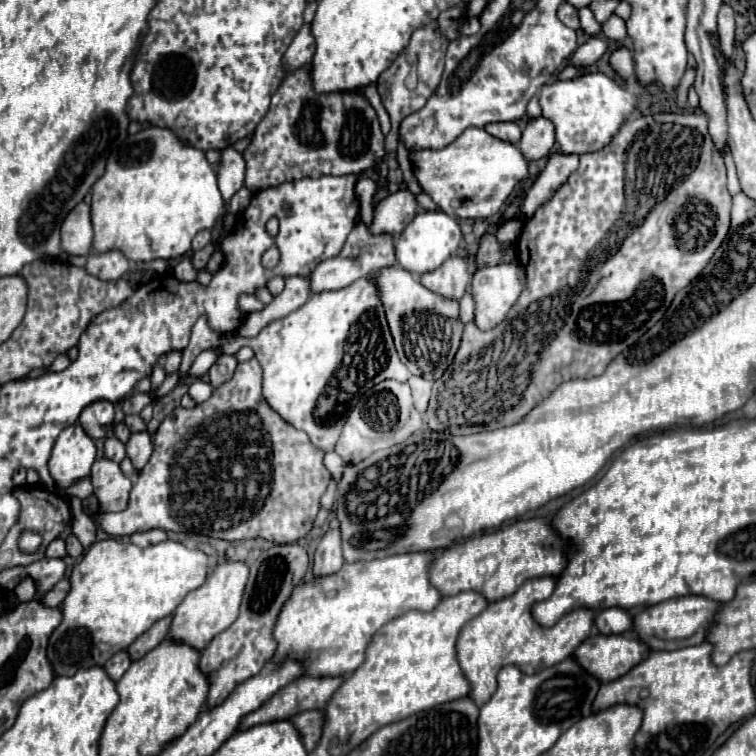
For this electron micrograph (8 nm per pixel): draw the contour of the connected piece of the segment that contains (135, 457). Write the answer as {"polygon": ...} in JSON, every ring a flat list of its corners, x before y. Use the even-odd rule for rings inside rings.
{"polygon":[[147,432,131,434,131,438,127,442,127,456,131,458,135,470,141,470,149,462,151,452,153,452,153,444,151,444,151,438]]}

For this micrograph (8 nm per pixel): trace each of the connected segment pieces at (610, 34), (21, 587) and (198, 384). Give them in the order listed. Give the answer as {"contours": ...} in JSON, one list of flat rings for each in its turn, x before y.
{"contours":[[[611,16,611,18,603,24,603,34,605,34,607,38,613,38,613,40,627,38,625,20,623,20,623,18,619,18,619,16]],[[23,578,17,586,15,586,15,596,19,602,29,602,35,598,35,582,31,582,31,578]],[[195,380,195,382,189,386,189,396,191,396,197,404,205,402,211,394,213,394,213,386,211,386,209,382,205,382,205,380]]]}

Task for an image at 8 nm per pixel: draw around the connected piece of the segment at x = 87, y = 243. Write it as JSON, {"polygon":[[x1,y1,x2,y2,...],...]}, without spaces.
{"polygon":[[77,204,61,226,61,248,69,256,87,256,93,246,93,226,89,206]]}

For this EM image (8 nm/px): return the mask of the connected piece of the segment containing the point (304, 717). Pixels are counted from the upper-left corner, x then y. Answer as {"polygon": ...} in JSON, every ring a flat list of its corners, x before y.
{"polygon":[[307,710,299,712,291,718,295,726,299,726,299,734,303,734,303,746,307,752,311,752,319,738,321,738,321,726,323,726,323,714,319,710]]}

